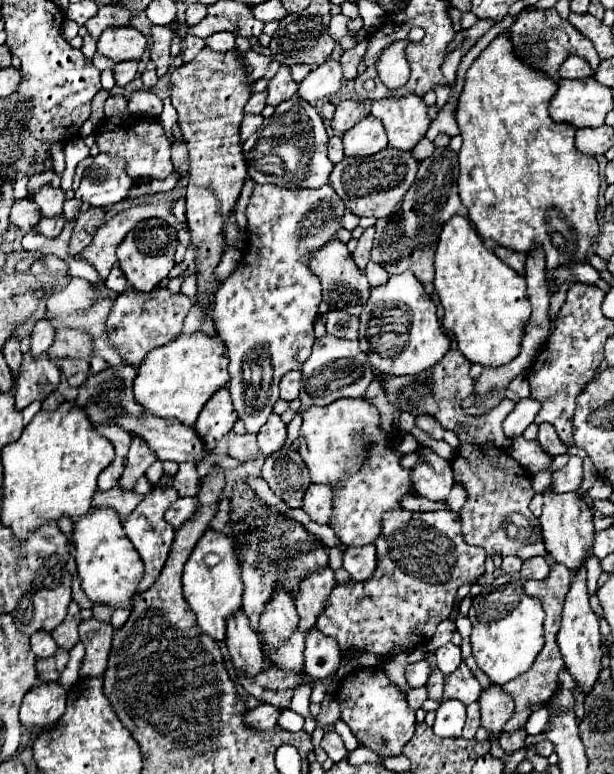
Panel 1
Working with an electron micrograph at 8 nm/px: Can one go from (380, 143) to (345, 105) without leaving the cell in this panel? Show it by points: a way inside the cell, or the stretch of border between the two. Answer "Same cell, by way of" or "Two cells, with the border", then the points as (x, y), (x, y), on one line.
Two cells, with the border (342, 136), (369, 115)

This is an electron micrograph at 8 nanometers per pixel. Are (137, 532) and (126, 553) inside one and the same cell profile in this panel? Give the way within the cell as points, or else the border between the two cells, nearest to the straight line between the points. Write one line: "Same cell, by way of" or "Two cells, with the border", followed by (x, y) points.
Two cells, with the border (123, 521), (123, 529), (126, 536), (132, 541), (134, 548), (136, 548), (145, 564), (145, 573), (143, 573), (142, 581), (139, 581), (137, 593)

